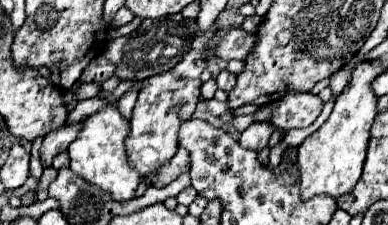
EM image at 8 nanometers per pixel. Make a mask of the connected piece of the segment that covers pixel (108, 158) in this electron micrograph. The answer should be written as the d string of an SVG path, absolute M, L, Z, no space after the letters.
M109 104L101 108L101 112L95 112L85 120L85 128L81 128L81 136L77 136L77 140L73 140L67 148L71 156L71 170L83 180L107 190L117 202L131 200L135 196L135 188L141 182L139 172L129 164L125 152L127 134L129 134L129 122L119 114L115 104Z

